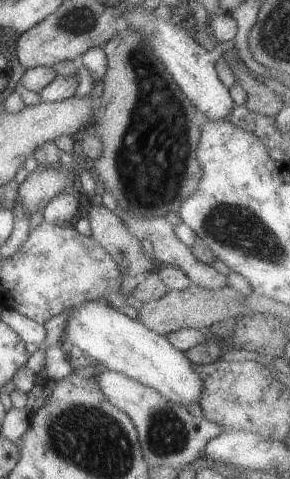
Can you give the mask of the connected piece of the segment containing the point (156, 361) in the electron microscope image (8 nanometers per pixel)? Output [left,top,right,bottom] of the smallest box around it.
[61,301,201,408]

